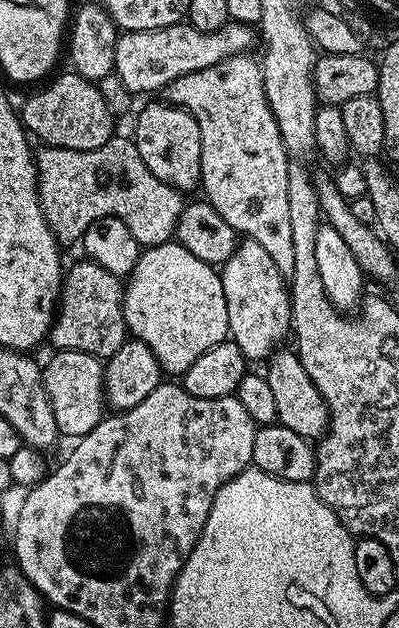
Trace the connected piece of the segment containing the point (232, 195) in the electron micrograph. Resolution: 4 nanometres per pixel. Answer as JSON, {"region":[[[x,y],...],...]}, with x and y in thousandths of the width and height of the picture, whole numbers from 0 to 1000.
{"region":[[[607,86],[581,89],[559,99],[549,99],[539,105],[519,105],[509,111],[489,111],[479,118],[459,118],[449,124],[439,124],[409,143],[409,153],[426,166],[449,166],[456,172],[466,172],[499,194],[499,213],[504,215],[504,291],[499,295],[511,317],[521,318],[529,328],[539,328],[539,334],[549,334],[549,341],[559,341],[569,360],[579,360],[607,377],[649,385],[649,392],[659,392],[659,398],[669,398],[669,404],[679,404],[679,411],[689,416],[689,424],[699,424],[699,436],[709,441],[727,441],[739,430],[739,390],[729,381],[729,346],[724,325],[719,322],[719,283],[724,282],[724,247],[714,244],[709,232],[709,220],[699,213],[699,201],[684,186],[679,169],[664,154],[659,143],[659,118],[654,116],[652,100],[642,94],[632,96],[632,88]]]}

